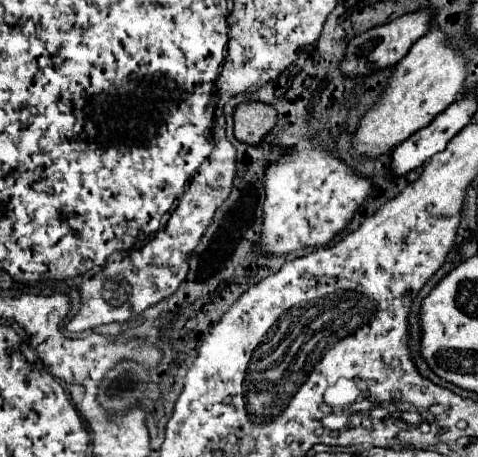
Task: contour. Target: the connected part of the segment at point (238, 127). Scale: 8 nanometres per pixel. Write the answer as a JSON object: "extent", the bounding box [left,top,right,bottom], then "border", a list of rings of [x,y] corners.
{"extent":[234,101,276,145],"border":[[[252,101],[238,105],[234,113],[234,135],[246,145],[260,145],[276,125],[276,109],[272,105]]]}

